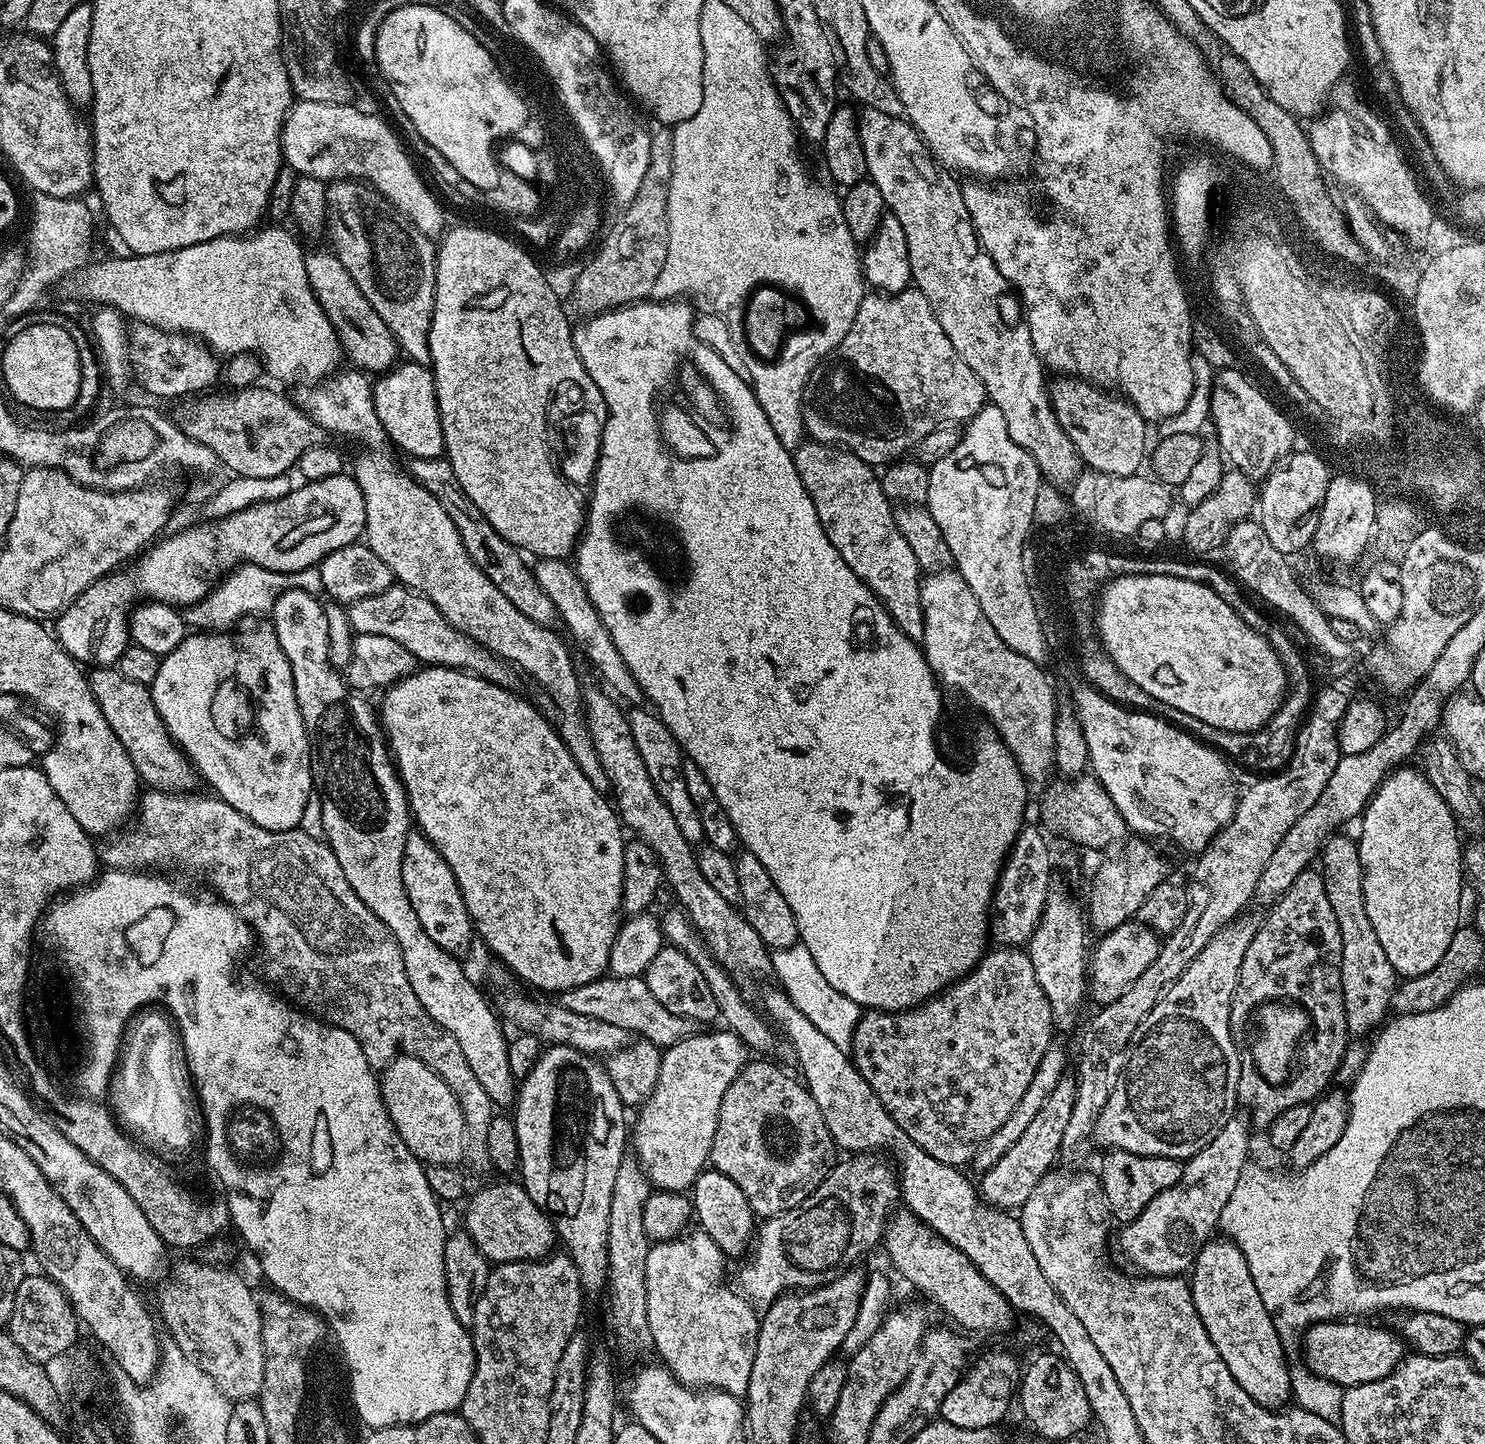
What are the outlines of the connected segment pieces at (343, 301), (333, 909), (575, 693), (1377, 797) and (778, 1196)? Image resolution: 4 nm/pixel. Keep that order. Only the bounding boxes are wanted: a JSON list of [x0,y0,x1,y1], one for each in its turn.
[[304,248,401,374],[99,791,494,1168],[294,371,610,793],[1358,766,1466,978],[710,1058,838,1218]]

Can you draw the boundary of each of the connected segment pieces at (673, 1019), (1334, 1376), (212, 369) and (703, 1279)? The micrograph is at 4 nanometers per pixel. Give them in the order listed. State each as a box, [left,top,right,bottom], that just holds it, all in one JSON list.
[[558,974,694,1050],[1302,1320,1405,1389],[128,324,222,396],[646,1231,760,1398]]

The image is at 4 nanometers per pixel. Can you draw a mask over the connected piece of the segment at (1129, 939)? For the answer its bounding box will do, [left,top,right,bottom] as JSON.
[1086,922,1162,1006]

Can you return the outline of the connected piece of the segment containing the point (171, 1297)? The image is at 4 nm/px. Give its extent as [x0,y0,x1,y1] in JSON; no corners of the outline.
[160,1258,264,1400]

